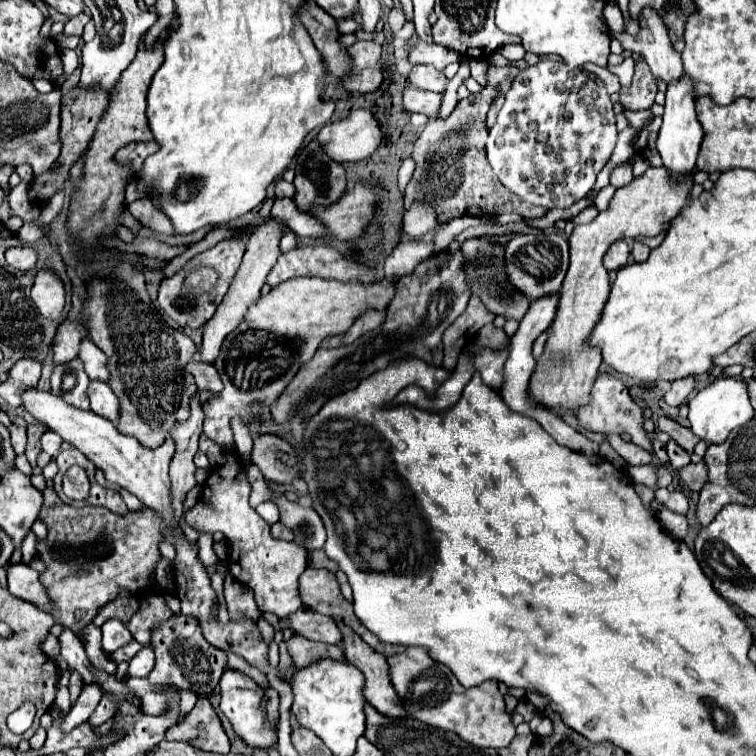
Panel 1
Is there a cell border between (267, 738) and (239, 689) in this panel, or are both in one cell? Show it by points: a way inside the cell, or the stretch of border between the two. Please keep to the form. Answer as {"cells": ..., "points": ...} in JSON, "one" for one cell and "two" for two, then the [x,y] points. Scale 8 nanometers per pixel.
{"cells":"one","points":[[243,718]]}

